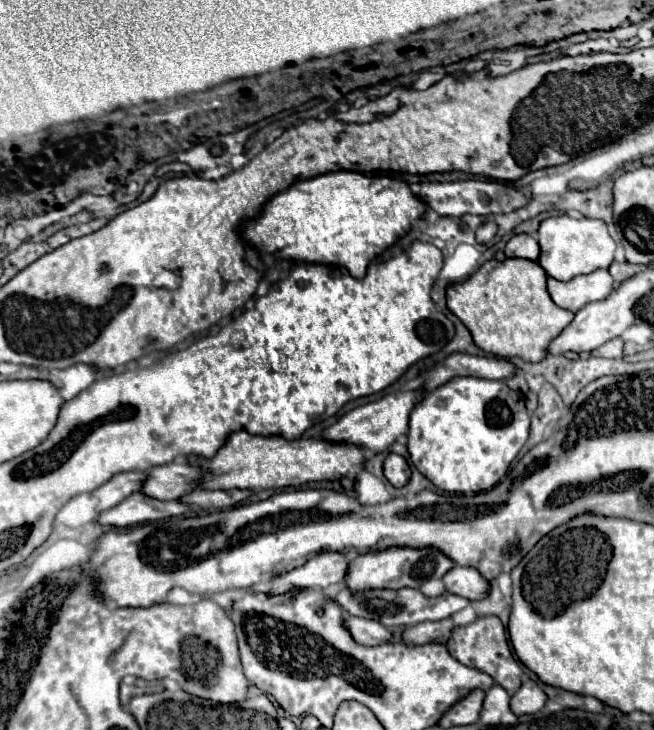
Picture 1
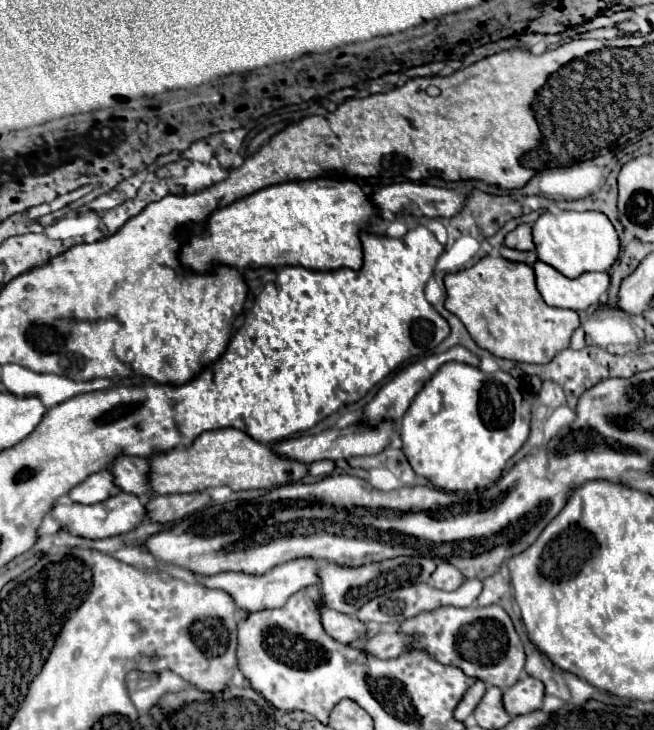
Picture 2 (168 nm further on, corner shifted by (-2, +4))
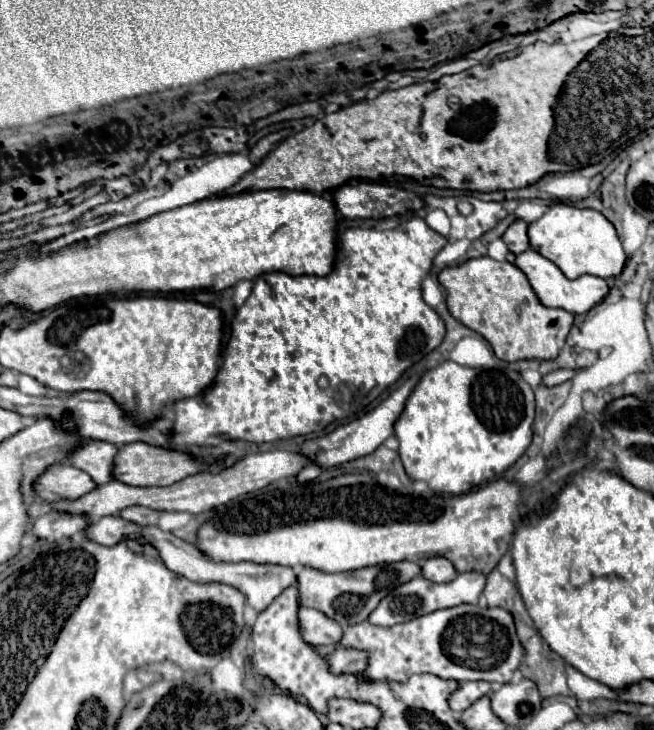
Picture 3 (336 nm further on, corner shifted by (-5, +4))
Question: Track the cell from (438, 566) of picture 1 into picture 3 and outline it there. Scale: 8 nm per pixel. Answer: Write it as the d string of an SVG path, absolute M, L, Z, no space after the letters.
M393 562L393 564L379 564L367 566L361 570L341 572L341 574L325 574L315 568L303 568L297 574L297 588L299 588L299 606L317 608L337 624L351 626L367 620L367 616L377 608L377 604L397 586L409 582L411 578L419 576L421 568L415 562Z

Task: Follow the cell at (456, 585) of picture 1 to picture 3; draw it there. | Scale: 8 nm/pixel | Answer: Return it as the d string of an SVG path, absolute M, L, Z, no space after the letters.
M433 556L421 562L421 576L431 582L449 582L457 576L457 570L447 558Z

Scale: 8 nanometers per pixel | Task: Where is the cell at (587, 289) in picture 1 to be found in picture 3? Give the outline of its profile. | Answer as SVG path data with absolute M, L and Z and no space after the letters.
M527 250L527 252L521 252L515 260L515 266L527 276L533 292L537 294L539 302L543 306L551 306L551 308L563 308L571 314L585 314L589 312L593 306L597 306L599 302L603 302L603 298L607 296L609 292L609 286L603 278L597 278L597 276L581 276L577 280L569 280L565 278L565 274L547 258L543 258L539 252L535 250Z

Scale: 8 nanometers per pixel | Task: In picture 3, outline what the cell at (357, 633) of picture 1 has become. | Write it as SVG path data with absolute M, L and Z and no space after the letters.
M299 608L299 632L311 646L339 644L341 626L315 608Z

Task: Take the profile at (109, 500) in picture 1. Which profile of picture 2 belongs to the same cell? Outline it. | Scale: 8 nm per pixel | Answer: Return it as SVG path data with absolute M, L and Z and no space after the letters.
M104 468L92 476L88 476L80 486L70 490L70 498L78 504L98 504L104 502L112 496L116 496L120 492L120 488L116 488L114 480L112 480L112 470Z

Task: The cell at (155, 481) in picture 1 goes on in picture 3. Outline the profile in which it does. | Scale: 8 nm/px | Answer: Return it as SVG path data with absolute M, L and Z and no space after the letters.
M85 440L85 442L79 442L79 446L71 450L67 460L75 468L87 472L95 484L105 484L113 480L111 468L113 468L113 458L117 450L119 448L109 442Z

